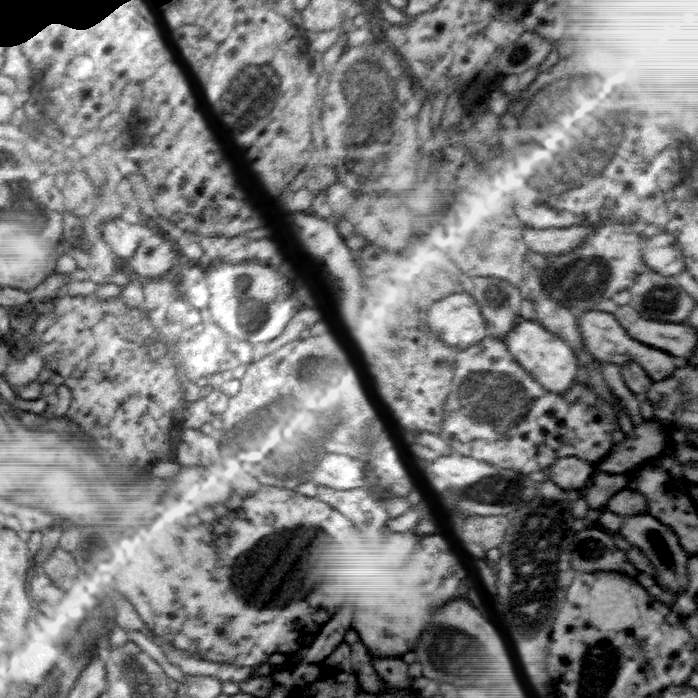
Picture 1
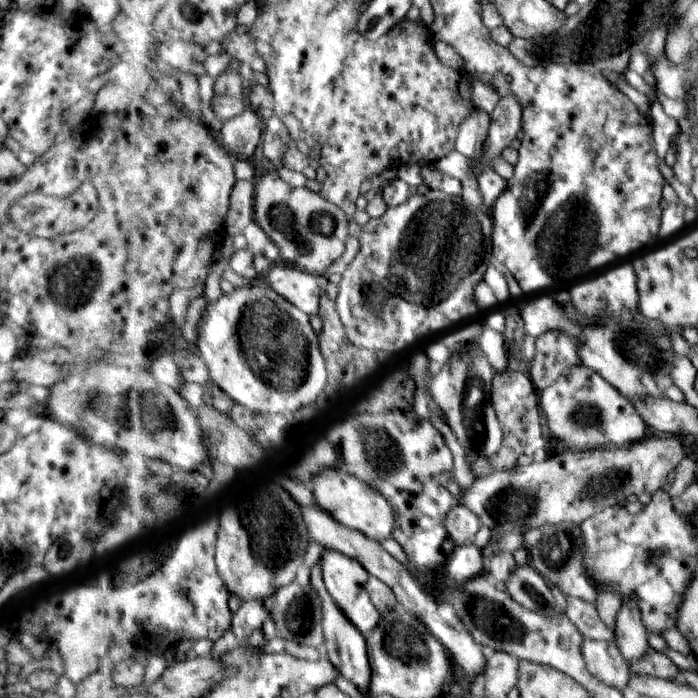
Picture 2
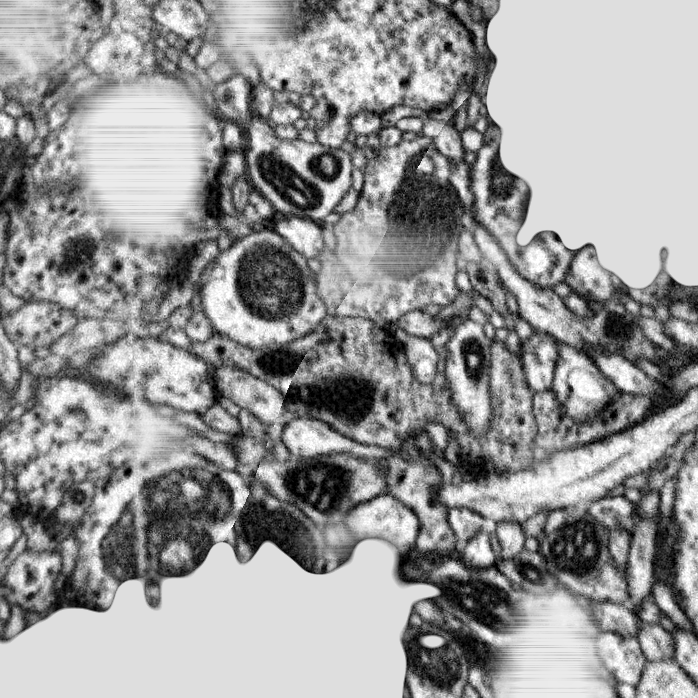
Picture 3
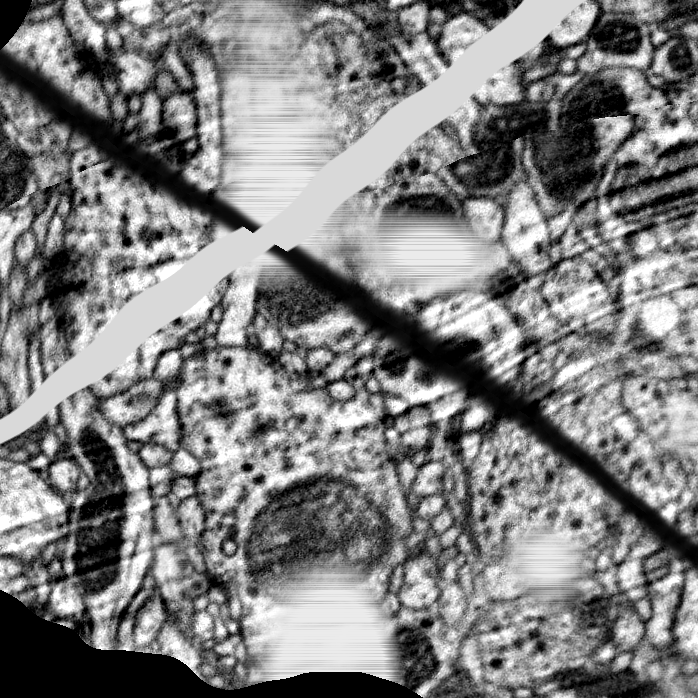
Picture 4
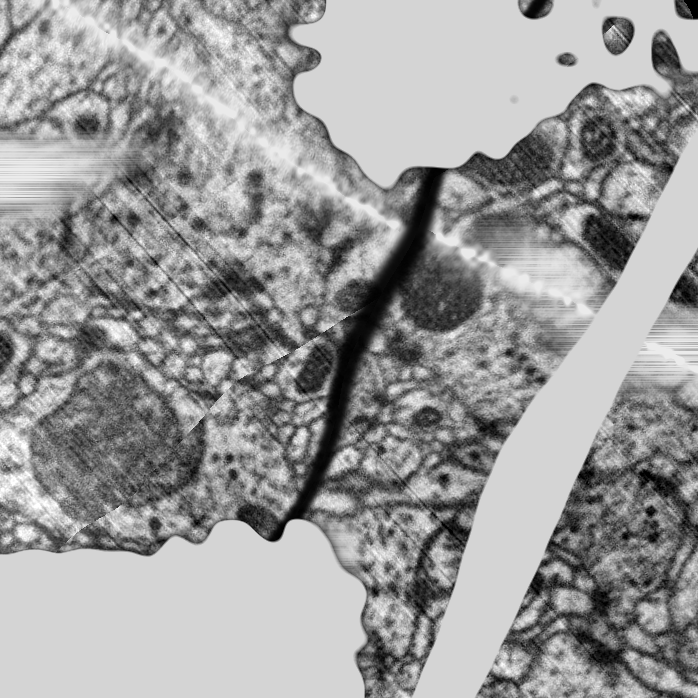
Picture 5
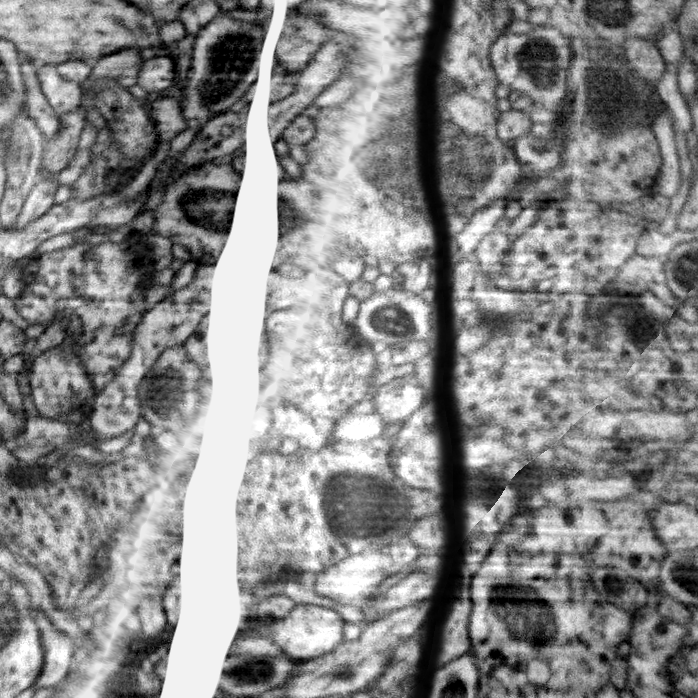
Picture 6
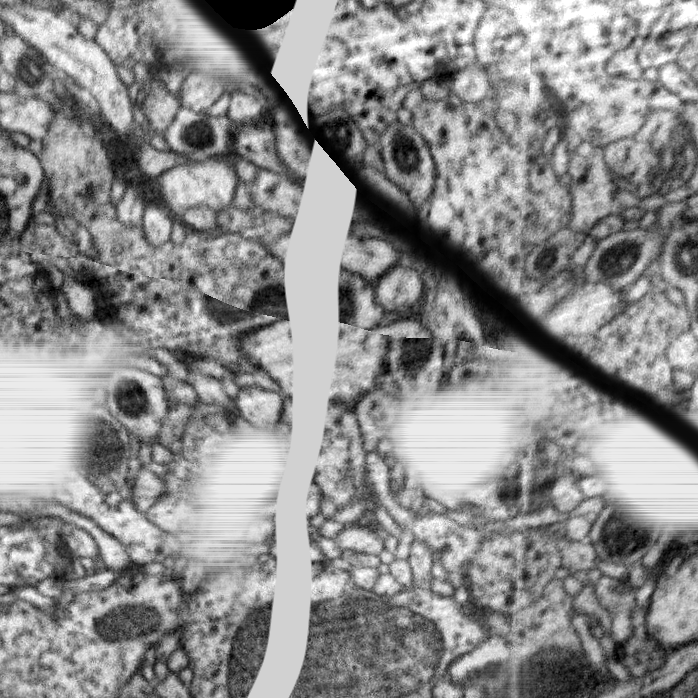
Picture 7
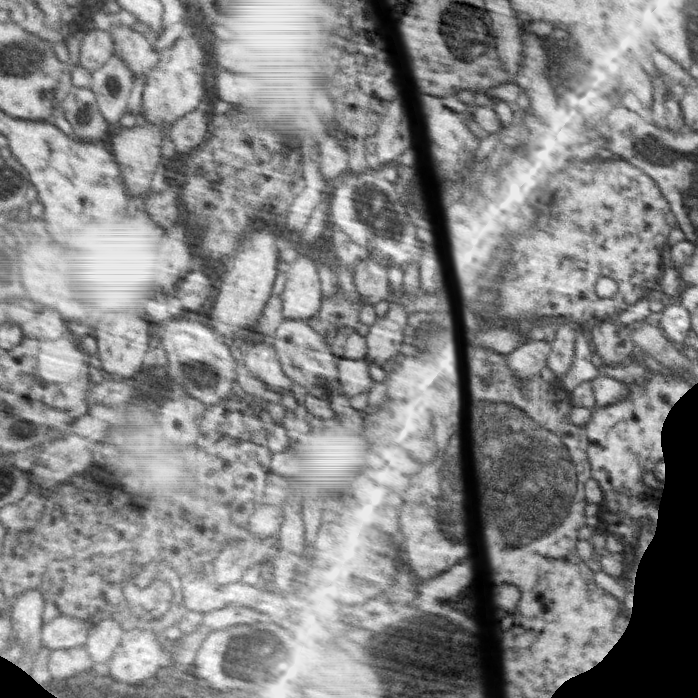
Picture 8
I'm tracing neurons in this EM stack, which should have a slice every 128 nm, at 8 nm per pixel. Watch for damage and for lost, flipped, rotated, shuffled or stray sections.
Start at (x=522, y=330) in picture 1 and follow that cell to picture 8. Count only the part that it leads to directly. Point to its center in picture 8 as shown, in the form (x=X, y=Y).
(x=174, y=86)

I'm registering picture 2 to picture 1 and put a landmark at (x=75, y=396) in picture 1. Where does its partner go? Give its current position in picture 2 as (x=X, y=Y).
(x=367, y=48)

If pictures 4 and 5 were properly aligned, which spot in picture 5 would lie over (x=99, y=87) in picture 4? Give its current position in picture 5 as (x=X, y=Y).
(x=584, y=649)

